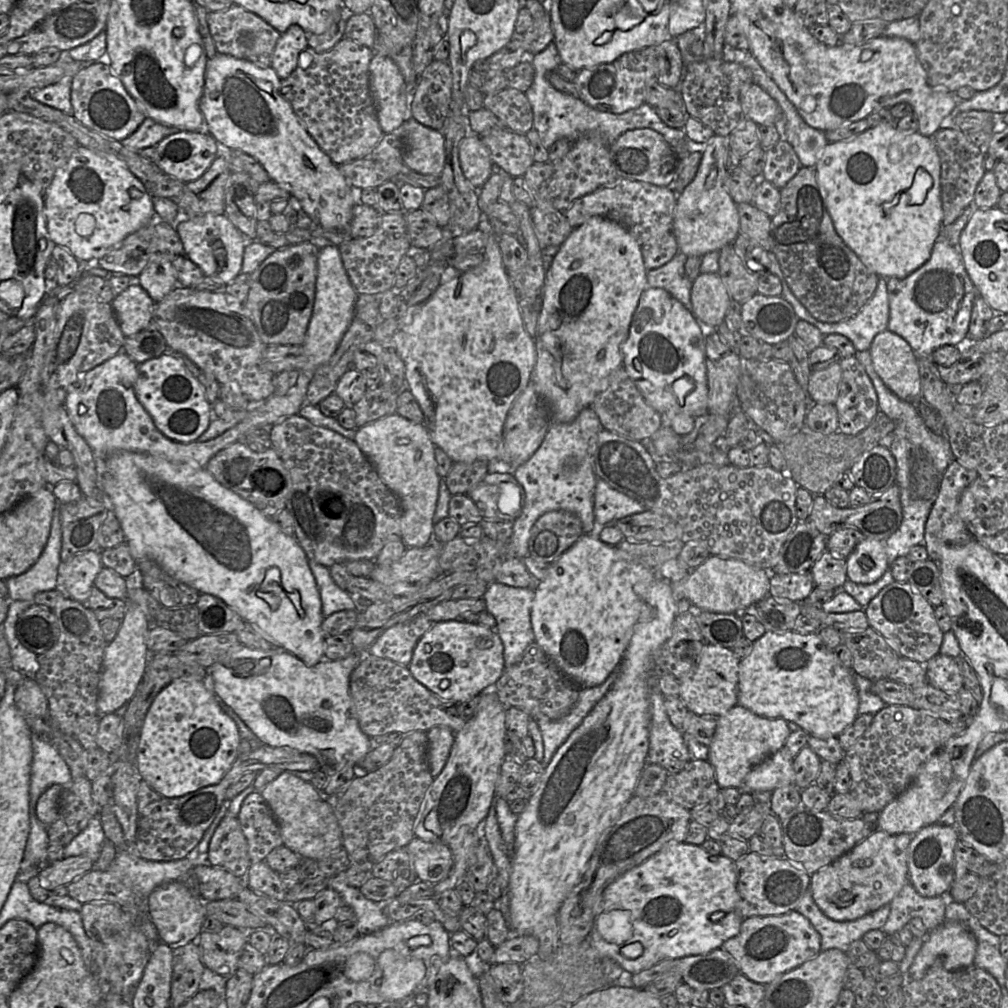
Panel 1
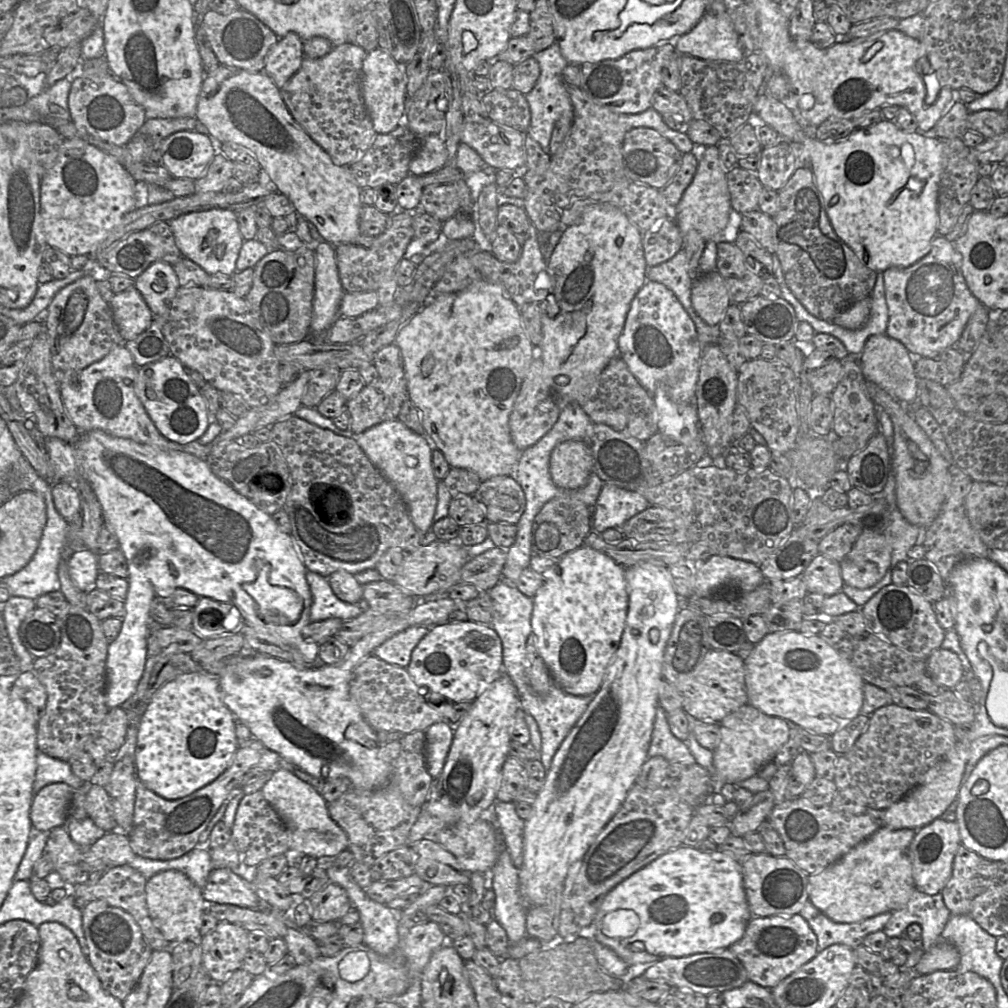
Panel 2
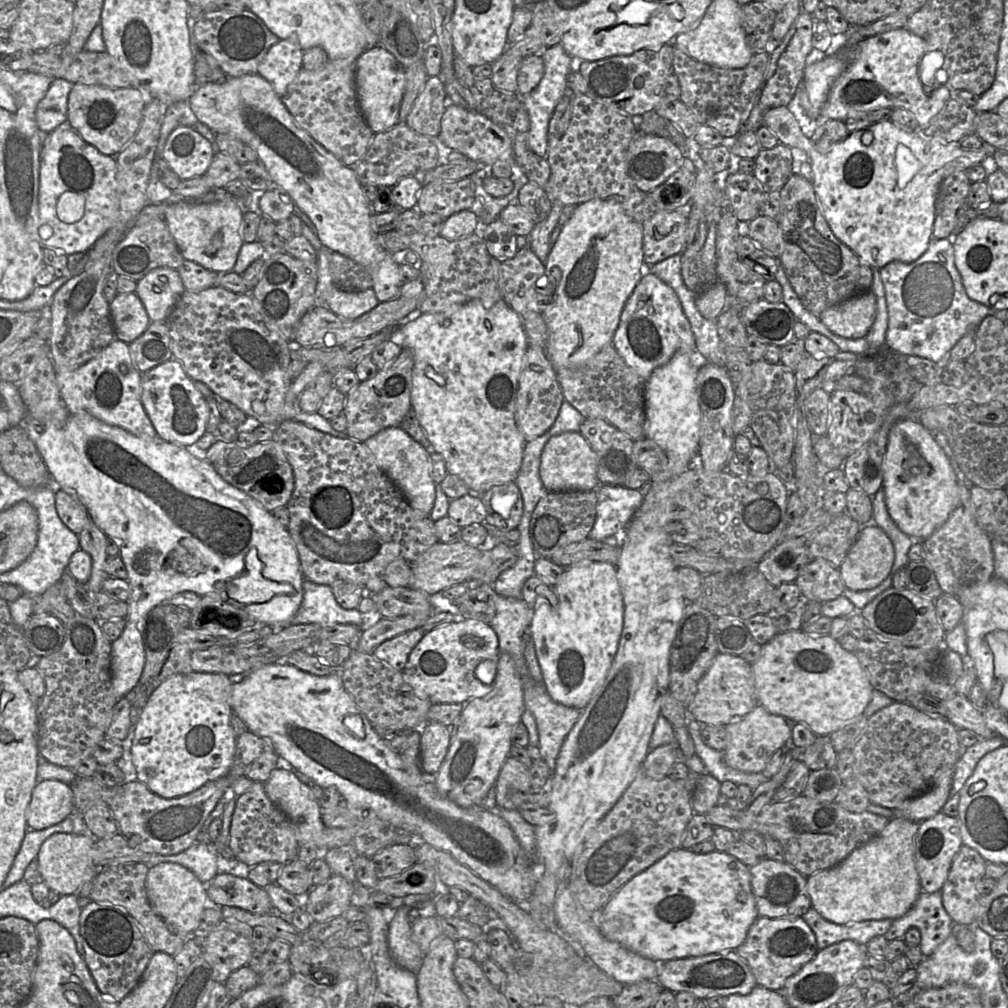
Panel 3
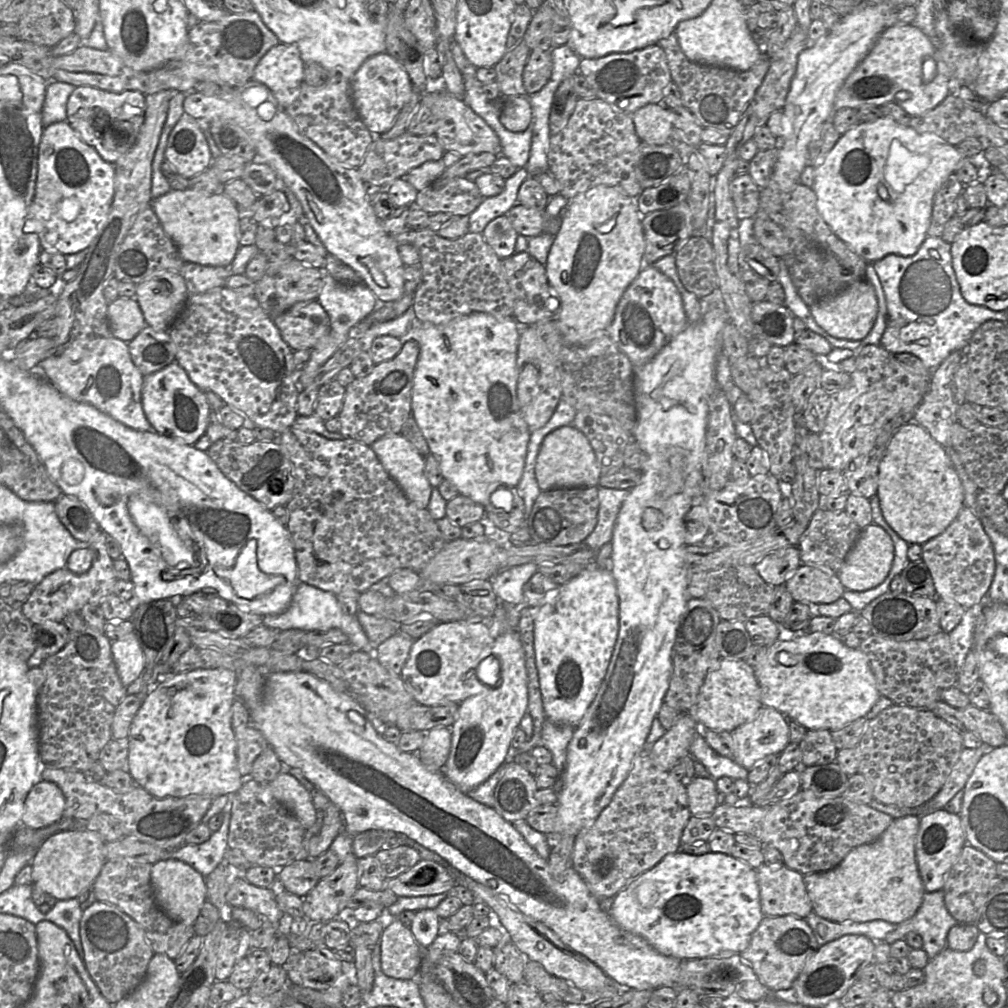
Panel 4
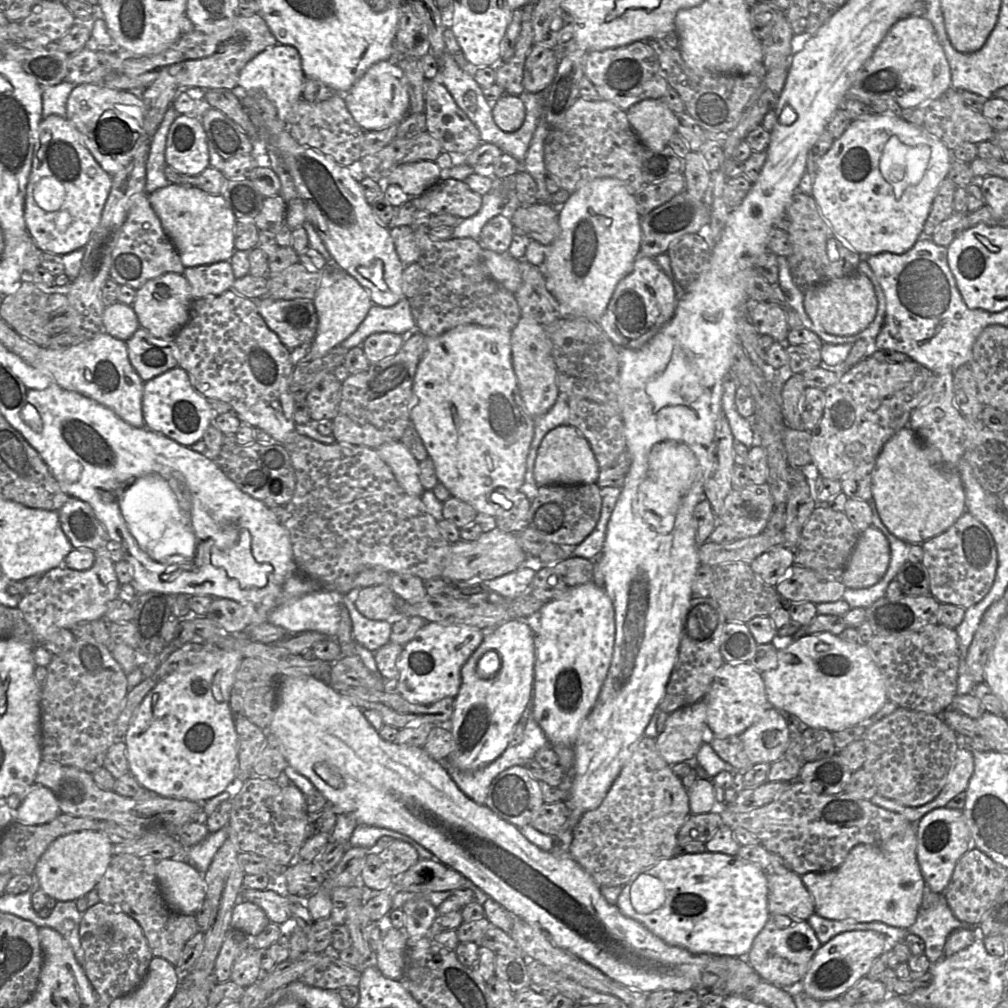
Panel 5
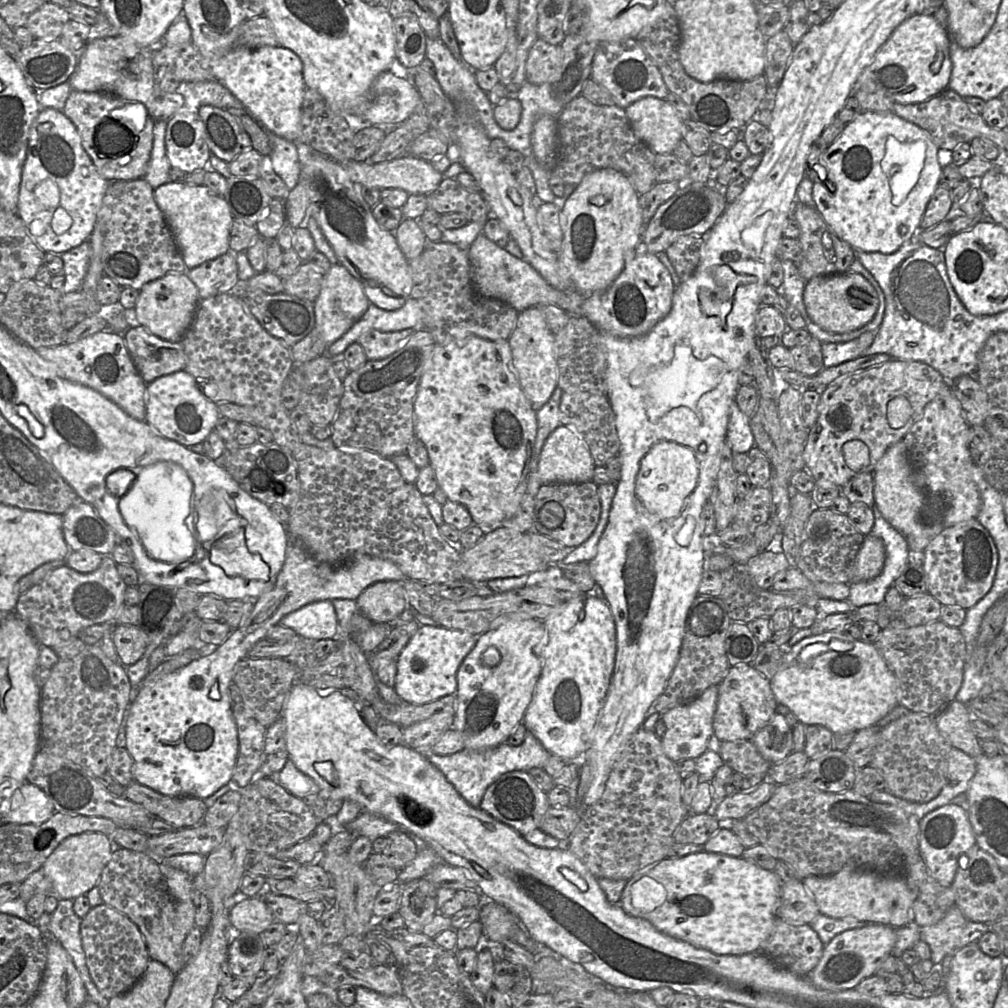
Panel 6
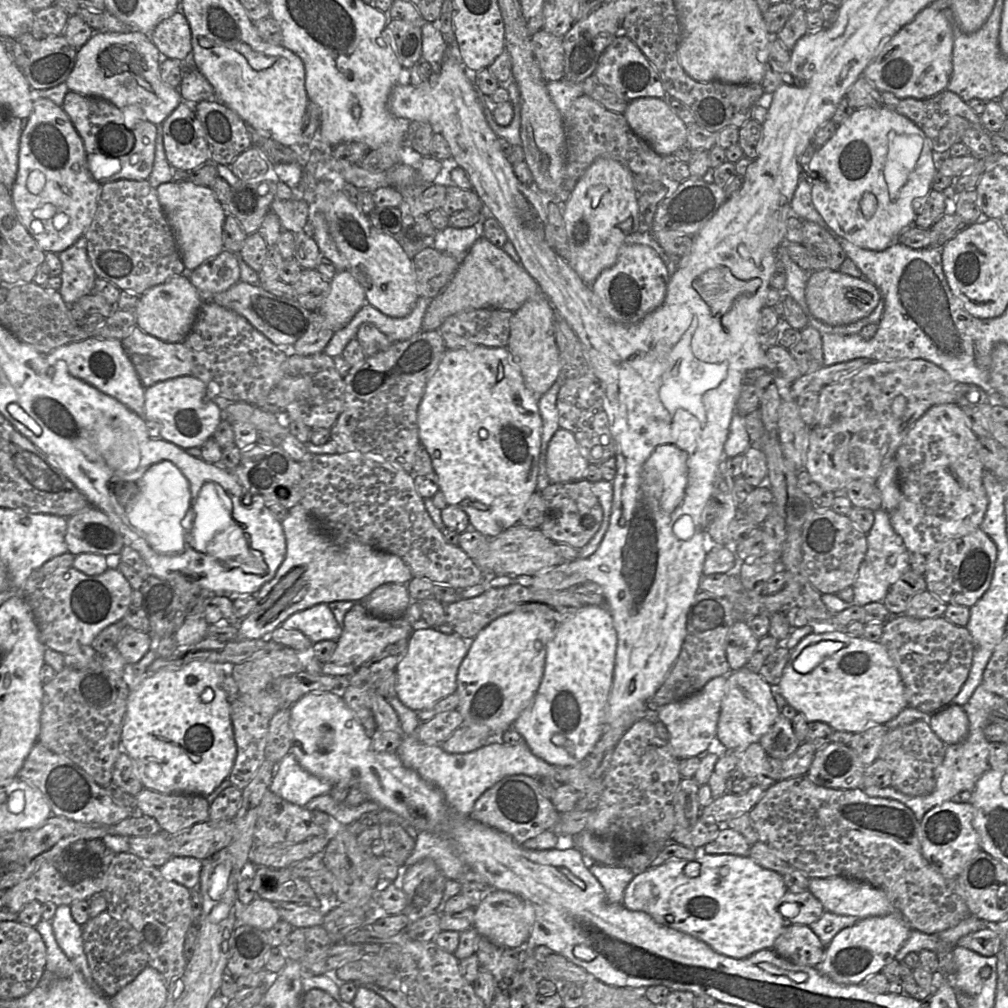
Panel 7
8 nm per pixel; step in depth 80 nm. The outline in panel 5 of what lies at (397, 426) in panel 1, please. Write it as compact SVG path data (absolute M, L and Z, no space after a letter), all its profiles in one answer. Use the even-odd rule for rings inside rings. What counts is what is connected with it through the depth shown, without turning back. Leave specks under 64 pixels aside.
M401 441L389 442L375 449L390 467L397 482L410 495L422 497L425 489L420 482L419 462Z

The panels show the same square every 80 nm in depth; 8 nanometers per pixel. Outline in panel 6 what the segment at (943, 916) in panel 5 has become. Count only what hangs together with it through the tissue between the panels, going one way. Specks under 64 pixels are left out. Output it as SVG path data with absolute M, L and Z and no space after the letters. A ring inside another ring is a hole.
M956 906L948 909L944 917L934 925L920 928L921 939L931 949L931 961L939 964L947 955L978 939L990 930L990 924L974 922L964 916Z

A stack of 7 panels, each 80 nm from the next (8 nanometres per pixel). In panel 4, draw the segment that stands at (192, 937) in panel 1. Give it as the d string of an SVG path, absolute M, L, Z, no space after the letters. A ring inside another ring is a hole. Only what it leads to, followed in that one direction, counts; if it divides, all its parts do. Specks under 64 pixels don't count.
M176 859L159 860L151 868L151 885L158 907L172 920L194 925L207 901L205 877L189 864Z

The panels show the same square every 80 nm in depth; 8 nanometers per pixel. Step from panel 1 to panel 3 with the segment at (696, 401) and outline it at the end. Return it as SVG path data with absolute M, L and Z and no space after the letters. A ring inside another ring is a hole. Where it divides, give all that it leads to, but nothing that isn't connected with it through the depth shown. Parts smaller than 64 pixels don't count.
M644 269L646 274L628 298L612 340L618 353L643 382L676 353L696 353L695 336L678 295L649 269Z

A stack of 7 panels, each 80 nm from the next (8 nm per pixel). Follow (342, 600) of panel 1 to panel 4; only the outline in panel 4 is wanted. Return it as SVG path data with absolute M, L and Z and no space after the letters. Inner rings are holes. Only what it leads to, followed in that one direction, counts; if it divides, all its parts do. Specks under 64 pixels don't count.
M298 583L289 607L282 613L263 616L263 624L279 631L299 629L308 632L337 628L348 636L348 643L351 644L353 650L374 654L375 649L377 649L371 645L357 616L347 615L342 611L335 594L307 583Z

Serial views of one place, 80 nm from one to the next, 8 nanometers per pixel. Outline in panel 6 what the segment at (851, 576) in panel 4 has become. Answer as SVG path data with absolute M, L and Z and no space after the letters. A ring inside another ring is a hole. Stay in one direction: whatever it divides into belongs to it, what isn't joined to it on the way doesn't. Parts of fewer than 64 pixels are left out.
M867 534L857 554L851 582L867 581L883 570L885 547L881 539Z

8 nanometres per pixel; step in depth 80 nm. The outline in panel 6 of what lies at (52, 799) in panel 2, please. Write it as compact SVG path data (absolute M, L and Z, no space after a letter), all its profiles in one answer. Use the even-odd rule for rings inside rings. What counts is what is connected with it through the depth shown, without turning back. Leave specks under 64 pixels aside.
M26 781L15 790L2 824L42 824L55 813L52 801L36 785Z

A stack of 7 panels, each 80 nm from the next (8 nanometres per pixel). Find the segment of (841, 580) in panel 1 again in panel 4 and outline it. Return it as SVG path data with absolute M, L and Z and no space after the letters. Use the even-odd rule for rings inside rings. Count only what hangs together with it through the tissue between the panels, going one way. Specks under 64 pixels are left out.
M801 565L784 586L794 601L816 605L833 603L843 597L846 590L838 574L808 565Z

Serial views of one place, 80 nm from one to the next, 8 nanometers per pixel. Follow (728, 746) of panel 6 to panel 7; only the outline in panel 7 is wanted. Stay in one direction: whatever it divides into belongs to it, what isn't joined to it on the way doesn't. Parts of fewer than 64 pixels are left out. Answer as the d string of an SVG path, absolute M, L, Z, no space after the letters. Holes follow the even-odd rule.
M758 743L743 750L726 750L736 759L736 768L753 785L768 788L781 780L782 761L770 756Z

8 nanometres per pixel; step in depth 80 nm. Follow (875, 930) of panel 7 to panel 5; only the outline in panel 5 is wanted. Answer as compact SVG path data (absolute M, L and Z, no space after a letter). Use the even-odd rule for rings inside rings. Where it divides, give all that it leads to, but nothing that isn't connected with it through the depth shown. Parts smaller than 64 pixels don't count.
M866 930L840 933L826 944L821 945L798 987L806 995L816 1000L839 999L861 978L867 976L875 960L884 952L885 938L876 931Z

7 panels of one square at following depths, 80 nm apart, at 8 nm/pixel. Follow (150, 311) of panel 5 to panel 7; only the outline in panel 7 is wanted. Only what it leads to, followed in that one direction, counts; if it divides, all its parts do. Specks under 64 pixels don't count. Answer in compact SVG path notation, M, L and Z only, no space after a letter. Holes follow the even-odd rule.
M185 275L174 276L139 297L135 308L136 326L165 342L182 342L191 331L203 301Z

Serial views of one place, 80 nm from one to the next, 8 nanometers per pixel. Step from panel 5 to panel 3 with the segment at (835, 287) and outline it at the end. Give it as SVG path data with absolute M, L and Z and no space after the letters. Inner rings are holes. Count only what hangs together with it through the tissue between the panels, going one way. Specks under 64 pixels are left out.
M870 289L824 310L819 319L834 334L859 339L871 329L876 313L877 300Z

